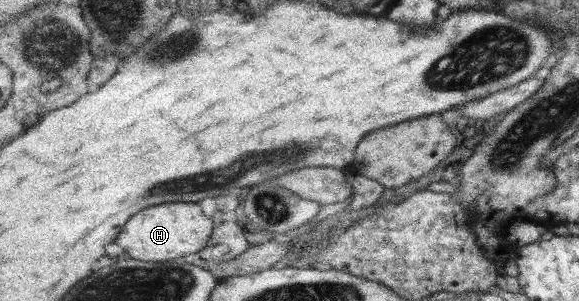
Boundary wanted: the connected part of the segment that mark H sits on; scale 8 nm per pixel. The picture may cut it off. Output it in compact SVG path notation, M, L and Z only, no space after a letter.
M198 203L160 204L154 208L146 208L146 212L138 212L138 216L130 218L130 224L126 224L122 236L118 236L118 244L122 244L126 252L138 260L149 262L181 260L185 256L204 250L214 229L214 222L202 213Z

